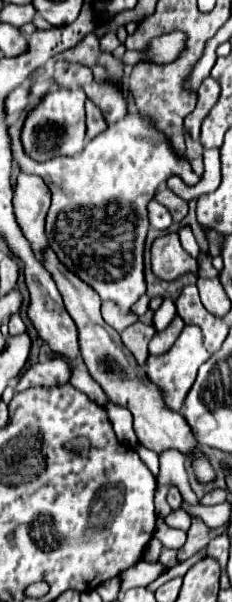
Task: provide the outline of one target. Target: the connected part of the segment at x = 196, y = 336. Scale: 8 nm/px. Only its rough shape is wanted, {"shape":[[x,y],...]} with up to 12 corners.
{"shape":[[186,325],[146,375],[168,409],[180,411],[210,353],[202,331]]}

